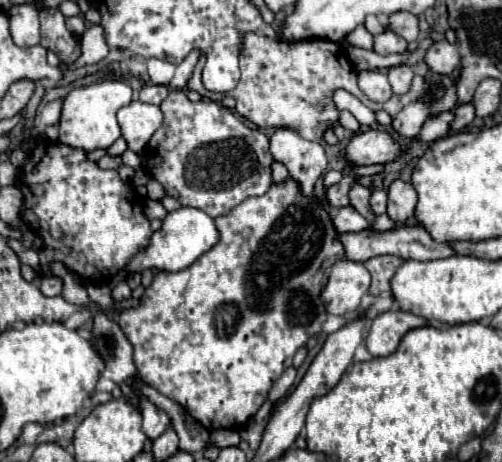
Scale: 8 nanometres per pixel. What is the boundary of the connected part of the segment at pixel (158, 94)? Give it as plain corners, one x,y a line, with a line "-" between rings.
146,85
146,87
140,91
138,99
140,99
142,103
160,105
160,103
168,97
168,93
170,93
170,89
168,89
166,85

